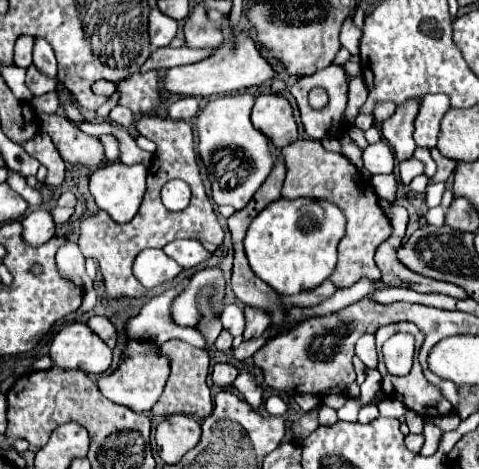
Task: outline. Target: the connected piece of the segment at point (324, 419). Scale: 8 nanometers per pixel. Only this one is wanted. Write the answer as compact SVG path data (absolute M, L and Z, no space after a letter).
M321 406L319 408L319 424L323 424L323 426L331 426L331 424L335 424L337 422L337 412L333 410L333 408L327 408L327 406Z

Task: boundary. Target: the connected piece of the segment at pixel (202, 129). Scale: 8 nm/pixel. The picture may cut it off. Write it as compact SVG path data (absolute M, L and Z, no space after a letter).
M251 94L223 96L211 100L197 114L197 134L199 134L199 154L203 164L209 170L211 178L211 196L215 204L231 204L235 210L247 206L257 188L265 182L269 172L279 158L279 150L273 142L253 128L249 114L255 98Z

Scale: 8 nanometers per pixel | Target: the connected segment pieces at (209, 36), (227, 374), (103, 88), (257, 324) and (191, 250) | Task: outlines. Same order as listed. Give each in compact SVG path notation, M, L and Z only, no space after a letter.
M197 4L193 12L185 18L183 36L189 48L217 48L223 44L223 34L207 20L203 4Z
M215 364L213 366L213 372L211 372L211 378L213 378L213 384L215 386L221 386L221 388L227 388L233 384L233 380L237 378L237 370L235 366L231 364Z
M99 80L99 82L93 84L93 92L95 92L97 96L107 96L107 98L109 98L109 96L115 92L115 84L109 82L109 80Z
M245 308L245 320L247 320L247 326L243 332L243 342L259 338L269 326L269 318L263 316L263 312L255 308Z
M173 240L163 248L163 252L181 268L193 268L211 256L211 252L207 252L197 240Z

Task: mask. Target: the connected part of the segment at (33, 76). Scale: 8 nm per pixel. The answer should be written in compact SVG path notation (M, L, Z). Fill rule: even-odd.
M35 64L27 68L27 86L35 96L41 96L45 92L53 92L57 88L57 80L49 80L45 72L41 72Z

